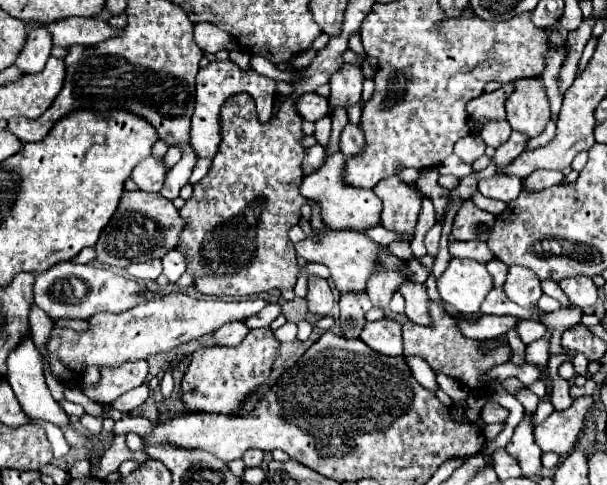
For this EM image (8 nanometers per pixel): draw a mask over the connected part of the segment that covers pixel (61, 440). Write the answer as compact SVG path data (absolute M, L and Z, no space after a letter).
M28 420L28 422L30 422L30 424L36 424L36 426L40 426L40 428L44 428L51 443L53 456L55 458L61 458L69 452L70 446L68 446L62 431L58 427L50 422L44 422L44 420Z

